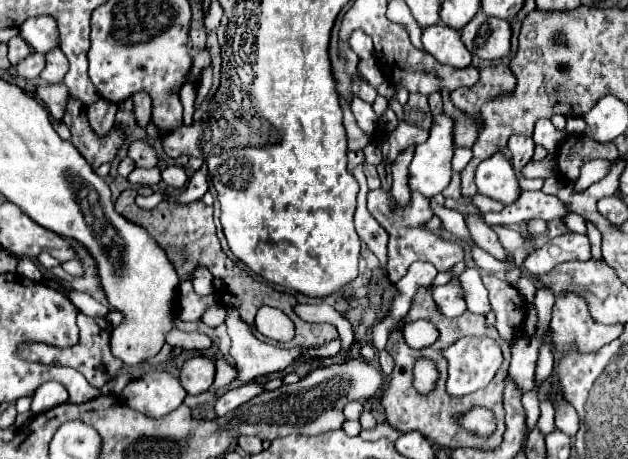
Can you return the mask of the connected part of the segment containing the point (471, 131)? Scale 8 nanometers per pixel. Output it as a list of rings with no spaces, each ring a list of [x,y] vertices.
[[[441,90],[443,94],[443,100],[445,100],[445,112],[447,116],[453,118],[453,140],[455,140],[455,146],[465,146],[465,148],[471,148],[475,144],[475,138],[477,138],[477,126],[475,122],[467,116],[467,114],[461,114],[461,110],[457,110],[451,102],[449,102],[449,92],[447,90]]]

